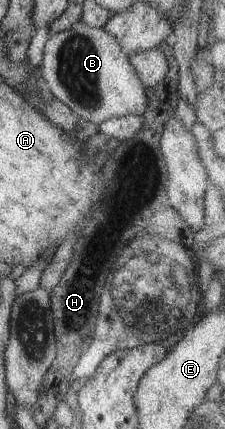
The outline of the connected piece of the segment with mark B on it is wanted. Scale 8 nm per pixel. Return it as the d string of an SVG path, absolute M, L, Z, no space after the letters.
M80 19L68 30L49 35L42 52L42 63L37 69L46 91L63 102L69 109L87 123L98 126L103 120L131 114L146 116L148 112L148 97L145 86L138 78L129 58L123 53L120 45L104 28L92 28Z

